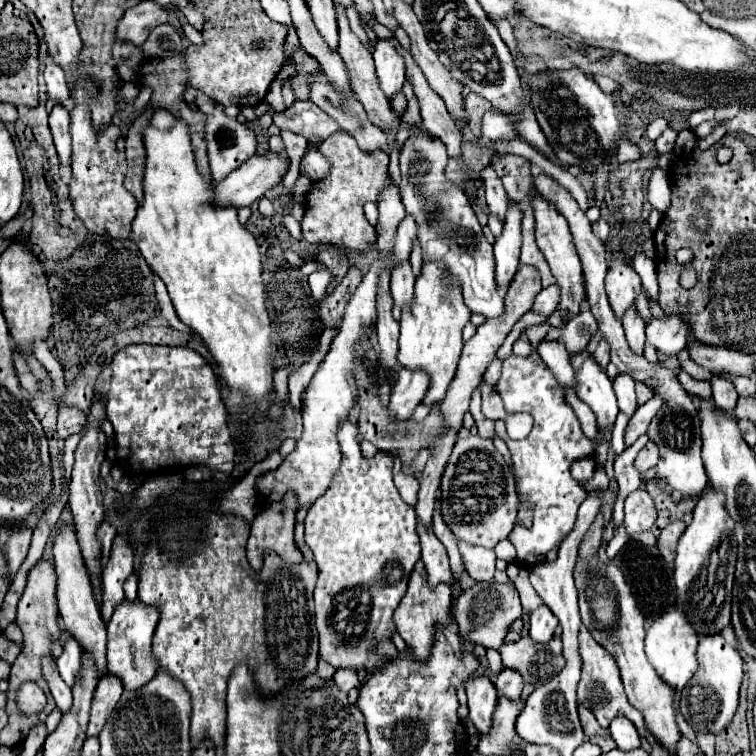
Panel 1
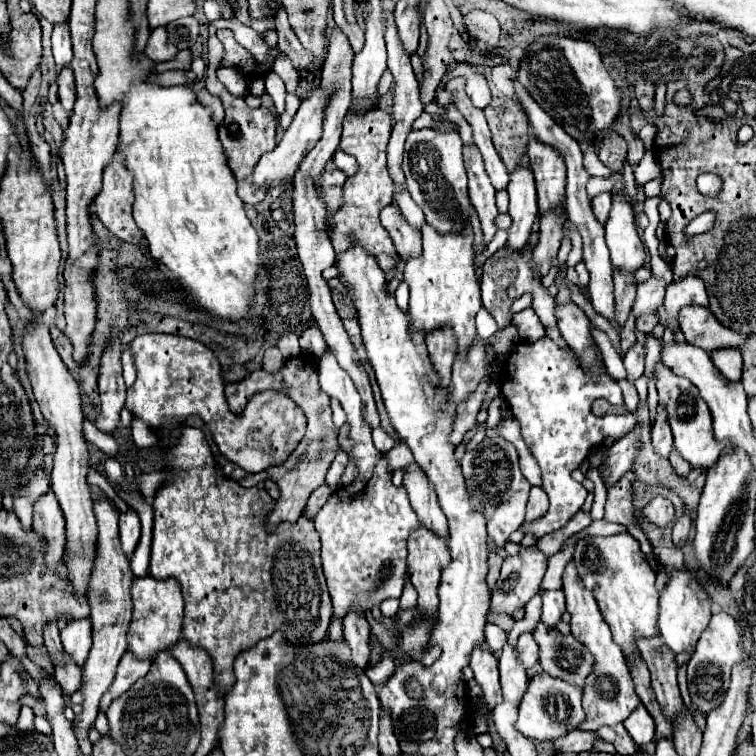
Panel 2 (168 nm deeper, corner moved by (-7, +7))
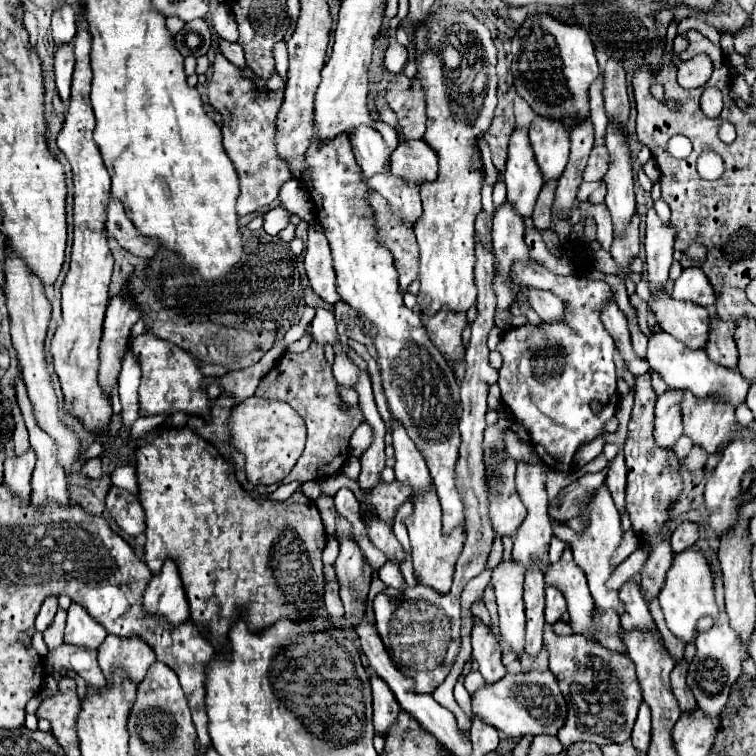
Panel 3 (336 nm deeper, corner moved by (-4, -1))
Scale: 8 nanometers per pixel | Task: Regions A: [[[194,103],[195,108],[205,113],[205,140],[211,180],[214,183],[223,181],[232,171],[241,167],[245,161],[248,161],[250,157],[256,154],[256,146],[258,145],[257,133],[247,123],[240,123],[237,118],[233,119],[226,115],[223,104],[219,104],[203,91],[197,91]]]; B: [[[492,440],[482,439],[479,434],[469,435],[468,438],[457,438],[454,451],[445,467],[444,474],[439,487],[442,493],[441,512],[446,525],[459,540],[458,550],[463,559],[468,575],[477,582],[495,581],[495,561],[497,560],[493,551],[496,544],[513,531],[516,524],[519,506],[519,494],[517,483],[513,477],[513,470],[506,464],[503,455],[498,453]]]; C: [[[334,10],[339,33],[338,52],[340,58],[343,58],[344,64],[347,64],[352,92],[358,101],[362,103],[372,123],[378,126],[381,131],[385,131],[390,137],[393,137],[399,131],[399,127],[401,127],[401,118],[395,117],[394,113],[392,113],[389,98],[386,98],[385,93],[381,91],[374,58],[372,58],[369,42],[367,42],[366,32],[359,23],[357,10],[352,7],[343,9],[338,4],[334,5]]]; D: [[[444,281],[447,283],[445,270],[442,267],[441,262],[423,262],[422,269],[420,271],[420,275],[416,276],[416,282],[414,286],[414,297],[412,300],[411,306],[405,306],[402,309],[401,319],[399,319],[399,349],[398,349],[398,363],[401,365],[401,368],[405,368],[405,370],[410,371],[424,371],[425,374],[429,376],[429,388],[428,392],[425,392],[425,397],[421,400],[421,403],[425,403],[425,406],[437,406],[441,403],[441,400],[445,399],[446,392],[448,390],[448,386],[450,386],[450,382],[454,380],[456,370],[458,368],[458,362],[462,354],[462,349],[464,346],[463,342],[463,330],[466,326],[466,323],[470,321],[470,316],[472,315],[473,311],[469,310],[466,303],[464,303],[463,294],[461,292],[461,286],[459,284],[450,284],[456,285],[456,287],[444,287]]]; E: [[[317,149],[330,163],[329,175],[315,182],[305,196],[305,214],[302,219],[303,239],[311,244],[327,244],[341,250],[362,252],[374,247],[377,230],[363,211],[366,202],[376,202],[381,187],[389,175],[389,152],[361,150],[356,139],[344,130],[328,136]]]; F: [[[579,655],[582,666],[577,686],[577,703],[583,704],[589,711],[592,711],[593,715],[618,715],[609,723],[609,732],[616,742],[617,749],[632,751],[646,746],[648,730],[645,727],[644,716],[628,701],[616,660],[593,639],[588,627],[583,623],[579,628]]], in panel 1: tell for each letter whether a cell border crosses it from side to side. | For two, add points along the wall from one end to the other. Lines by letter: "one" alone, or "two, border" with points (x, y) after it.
A: one
B: two, border (459, 540), (476, 545), (493, 549)
C: two, border (345, 9), (344, 12), (351, 30), (368, 47)
D: one
E: one
F: two, border (618, 716), (627, 718), (633, 724), (640, 736), (642, 746)

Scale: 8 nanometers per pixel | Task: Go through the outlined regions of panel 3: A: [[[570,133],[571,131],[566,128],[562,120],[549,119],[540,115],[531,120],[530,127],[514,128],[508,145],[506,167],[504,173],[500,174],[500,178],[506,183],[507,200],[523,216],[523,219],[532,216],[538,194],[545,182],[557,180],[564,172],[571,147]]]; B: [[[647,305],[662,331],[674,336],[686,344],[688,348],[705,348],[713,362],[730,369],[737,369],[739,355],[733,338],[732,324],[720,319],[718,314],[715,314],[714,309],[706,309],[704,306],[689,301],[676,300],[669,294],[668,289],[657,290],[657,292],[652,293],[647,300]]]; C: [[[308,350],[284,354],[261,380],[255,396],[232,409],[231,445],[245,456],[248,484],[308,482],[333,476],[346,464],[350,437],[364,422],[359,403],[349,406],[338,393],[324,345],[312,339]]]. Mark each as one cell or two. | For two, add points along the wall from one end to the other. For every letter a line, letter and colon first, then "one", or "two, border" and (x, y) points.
A: two, border (529, 127), (529, 142), (535, 162), (545, 181)
B: two, border (710, 310), (708, 329), (705, 347)
C: two, border (255, 395), (286, 402), (300, 417), (306, 430), (306, 442), (302, 452), (280, 483)

